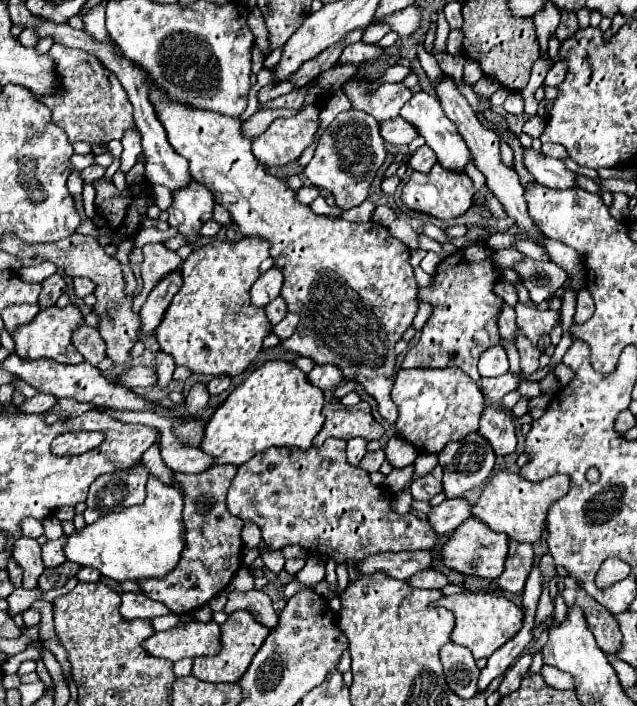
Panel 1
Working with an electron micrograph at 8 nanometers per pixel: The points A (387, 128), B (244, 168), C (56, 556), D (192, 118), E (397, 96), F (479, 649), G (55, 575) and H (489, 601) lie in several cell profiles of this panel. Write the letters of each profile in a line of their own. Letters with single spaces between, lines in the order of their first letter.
A
B D
C
E
F H
G

